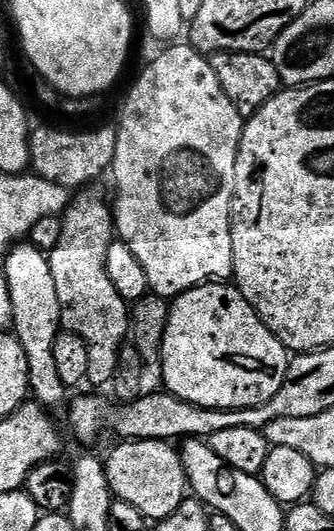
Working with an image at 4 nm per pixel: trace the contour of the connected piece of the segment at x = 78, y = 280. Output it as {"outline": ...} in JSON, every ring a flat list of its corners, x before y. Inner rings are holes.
{"outline":[[82,191,69,202,62,213,60,243,48,254,56,295,60,295,62,328,80,335,88,343,88,375,86,381,109,386,116,375,116,363,131,336,131,306,108,279,108,247,116,239,114,210,94,193]]}

